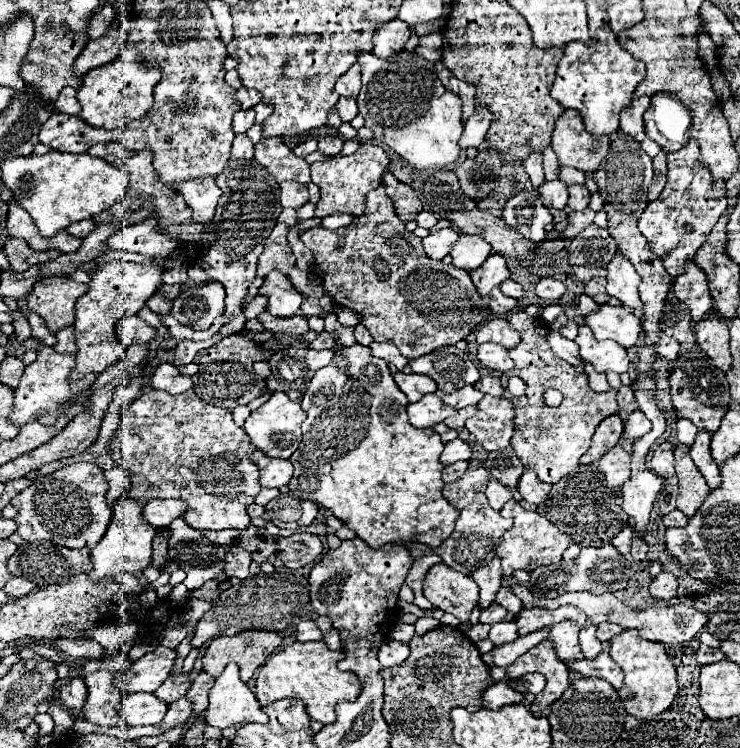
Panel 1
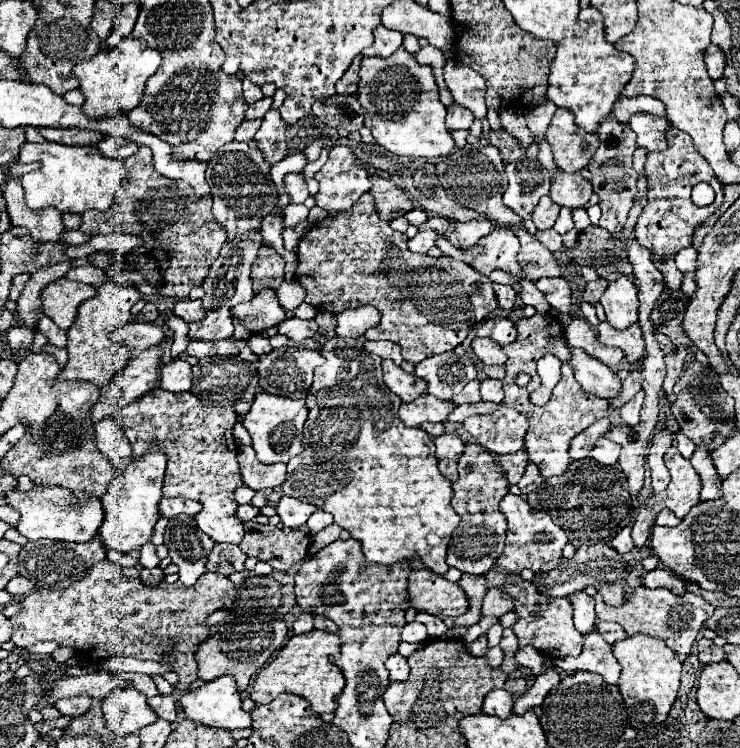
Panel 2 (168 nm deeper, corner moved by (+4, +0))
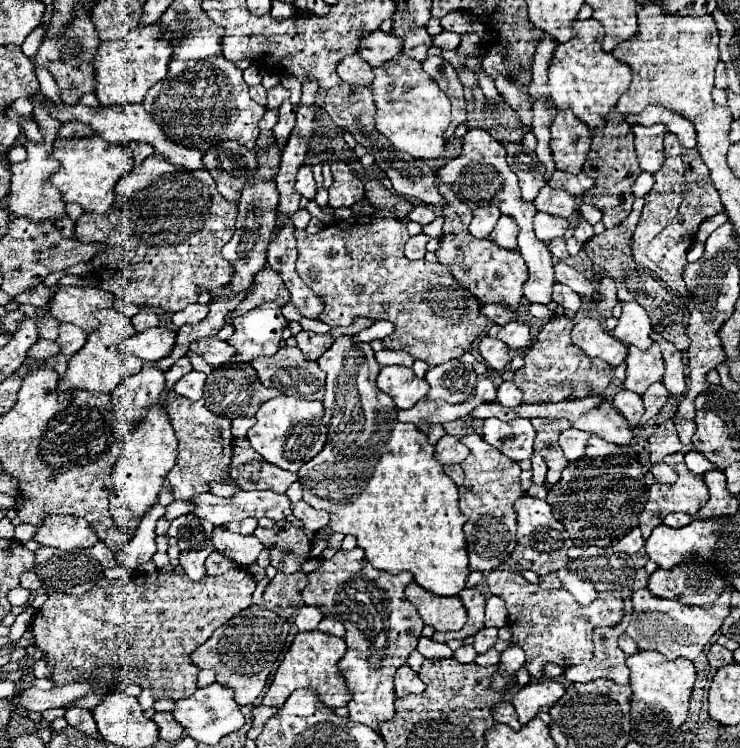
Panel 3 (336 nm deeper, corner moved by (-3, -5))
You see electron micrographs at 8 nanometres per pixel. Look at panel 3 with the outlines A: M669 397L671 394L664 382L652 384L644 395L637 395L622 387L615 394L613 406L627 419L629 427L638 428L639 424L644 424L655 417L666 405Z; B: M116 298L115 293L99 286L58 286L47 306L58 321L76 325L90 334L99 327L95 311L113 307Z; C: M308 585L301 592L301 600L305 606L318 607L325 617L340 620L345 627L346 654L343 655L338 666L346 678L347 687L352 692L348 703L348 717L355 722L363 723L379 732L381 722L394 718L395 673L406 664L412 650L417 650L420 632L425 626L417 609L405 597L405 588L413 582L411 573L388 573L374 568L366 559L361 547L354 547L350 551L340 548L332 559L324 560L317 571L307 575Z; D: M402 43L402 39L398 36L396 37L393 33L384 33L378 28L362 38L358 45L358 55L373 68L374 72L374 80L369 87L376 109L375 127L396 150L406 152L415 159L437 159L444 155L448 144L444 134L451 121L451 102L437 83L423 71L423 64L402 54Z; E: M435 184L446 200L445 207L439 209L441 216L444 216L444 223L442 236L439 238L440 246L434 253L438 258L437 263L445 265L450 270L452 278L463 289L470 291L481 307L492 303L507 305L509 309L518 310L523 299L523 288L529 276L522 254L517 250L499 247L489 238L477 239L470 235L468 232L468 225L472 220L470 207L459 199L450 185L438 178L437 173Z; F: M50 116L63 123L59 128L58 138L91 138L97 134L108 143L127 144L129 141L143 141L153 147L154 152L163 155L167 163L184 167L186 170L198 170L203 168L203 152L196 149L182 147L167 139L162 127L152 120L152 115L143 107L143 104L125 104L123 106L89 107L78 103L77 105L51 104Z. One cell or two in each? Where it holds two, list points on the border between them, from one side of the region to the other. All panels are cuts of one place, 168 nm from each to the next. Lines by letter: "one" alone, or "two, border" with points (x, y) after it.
A: two, border (641, 395), (644, 409), (640, 417), (641, 423)
B: one
C: one
D: two, border (401, 54), (387, 61), (373, 68)
E: one
F: two, border (63, 123), (71, 120), (81, 121), (89, 125), (95, 133)

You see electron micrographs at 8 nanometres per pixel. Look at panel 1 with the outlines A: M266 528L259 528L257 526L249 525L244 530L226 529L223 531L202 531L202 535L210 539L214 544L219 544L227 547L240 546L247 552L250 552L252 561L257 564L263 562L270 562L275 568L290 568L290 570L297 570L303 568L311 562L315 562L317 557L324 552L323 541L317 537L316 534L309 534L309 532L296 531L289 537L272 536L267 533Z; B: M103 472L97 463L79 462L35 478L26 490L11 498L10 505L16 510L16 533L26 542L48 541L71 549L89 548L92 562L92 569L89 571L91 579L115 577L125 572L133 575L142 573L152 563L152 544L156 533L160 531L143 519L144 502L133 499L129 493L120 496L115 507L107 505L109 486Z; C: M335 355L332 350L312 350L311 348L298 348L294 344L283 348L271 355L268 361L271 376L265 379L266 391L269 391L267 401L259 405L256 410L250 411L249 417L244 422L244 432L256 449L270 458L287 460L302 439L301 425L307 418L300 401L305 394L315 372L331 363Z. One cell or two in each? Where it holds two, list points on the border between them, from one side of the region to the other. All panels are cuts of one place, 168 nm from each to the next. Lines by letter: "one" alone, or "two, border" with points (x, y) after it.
A: one
B: two, border (112, 507), (104, 533), (89, 548)
C: two, border (270, 393), (283, 392), (291, 399), (299, 401)

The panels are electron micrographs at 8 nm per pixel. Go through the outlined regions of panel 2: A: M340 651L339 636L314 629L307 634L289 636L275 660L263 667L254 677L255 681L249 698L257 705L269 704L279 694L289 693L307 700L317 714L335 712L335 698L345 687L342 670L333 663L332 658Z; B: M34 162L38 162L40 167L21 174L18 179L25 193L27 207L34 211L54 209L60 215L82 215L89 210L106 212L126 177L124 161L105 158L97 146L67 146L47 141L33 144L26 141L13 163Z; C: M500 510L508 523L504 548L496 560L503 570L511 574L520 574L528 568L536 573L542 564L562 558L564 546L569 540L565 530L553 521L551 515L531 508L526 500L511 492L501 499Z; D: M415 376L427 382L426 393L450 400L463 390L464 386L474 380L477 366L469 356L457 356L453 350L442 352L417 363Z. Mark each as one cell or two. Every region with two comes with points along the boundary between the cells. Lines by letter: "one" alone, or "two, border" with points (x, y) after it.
A: one
B: one
C: one
D: one

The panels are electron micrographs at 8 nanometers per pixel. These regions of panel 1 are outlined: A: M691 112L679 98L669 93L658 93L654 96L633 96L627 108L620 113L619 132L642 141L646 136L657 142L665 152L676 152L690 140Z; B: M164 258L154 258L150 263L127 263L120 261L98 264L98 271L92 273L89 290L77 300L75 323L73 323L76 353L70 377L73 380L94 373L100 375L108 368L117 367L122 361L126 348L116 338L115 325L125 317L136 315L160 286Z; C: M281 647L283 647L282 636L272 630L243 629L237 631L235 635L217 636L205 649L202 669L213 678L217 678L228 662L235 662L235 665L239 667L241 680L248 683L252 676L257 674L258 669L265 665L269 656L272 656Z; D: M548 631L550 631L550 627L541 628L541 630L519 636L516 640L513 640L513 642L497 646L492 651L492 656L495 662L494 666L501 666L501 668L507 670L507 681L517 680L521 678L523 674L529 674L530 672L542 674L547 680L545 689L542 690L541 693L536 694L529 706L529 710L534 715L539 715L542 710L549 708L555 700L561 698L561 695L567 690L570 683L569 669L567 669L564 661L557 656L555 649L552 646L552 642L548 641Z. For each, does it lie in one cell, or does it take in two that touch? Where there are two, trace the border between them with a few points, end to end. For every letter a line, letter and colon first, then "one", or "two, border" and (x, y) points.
A: two, border (651, 97), (642, 121), (643, 133), (645, 135)
B: one
C: one
D: two, border (546, 639), (543, 639), (537, 645), (519, 655), (505, 668)

